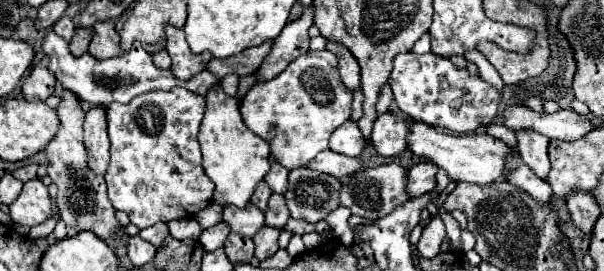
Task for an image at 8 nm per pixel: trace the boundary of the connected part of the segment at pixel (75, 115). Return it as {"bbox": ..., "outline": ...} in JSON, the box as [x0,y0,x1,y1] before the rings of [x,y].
{"bbox":[45,89,119,241],"outline":[[[61,89],[59,97],[61,97],[61,103],[57,105],[57,113],[59,113],[61,125],[57,135],[45,147],[45,155],[49,163],[47,175],[59,189],[57,193],[59,215],[65,221],[69,235],[75,235],[77,231],[93,231],[103,241],[109,241],[109,235],[119,227],[119,223],[113,215],[113,207],[109,205],[103,175],[97,175],[87,165],[87,151],[83,145],[85,111],[81,107],[81,101],[77,101],[77,97],[73,97],[73,93],[69,93],[67,89]]]}

